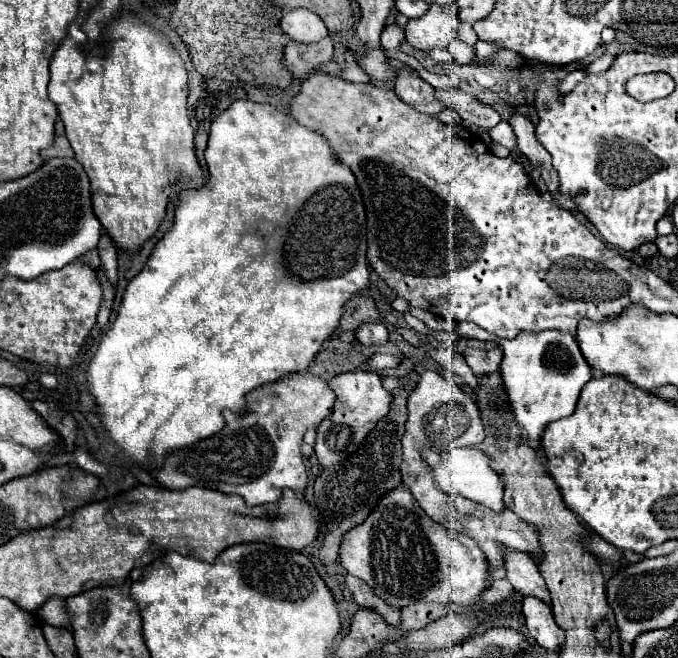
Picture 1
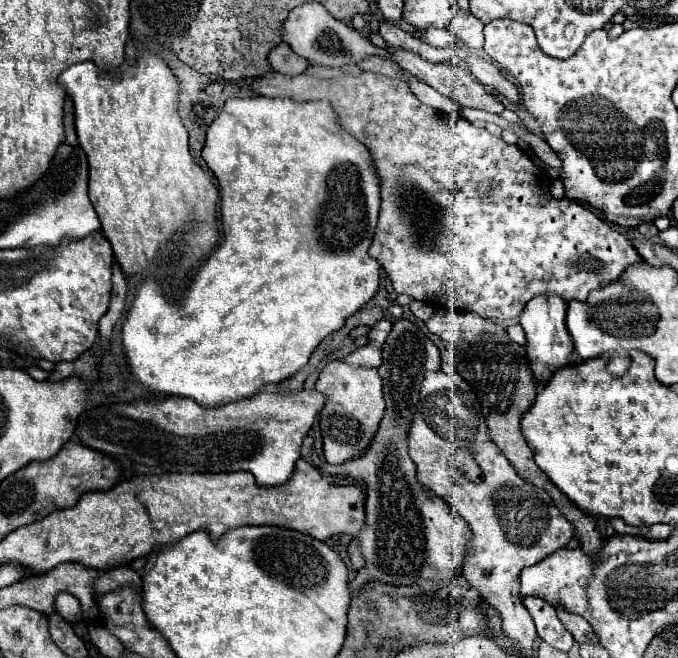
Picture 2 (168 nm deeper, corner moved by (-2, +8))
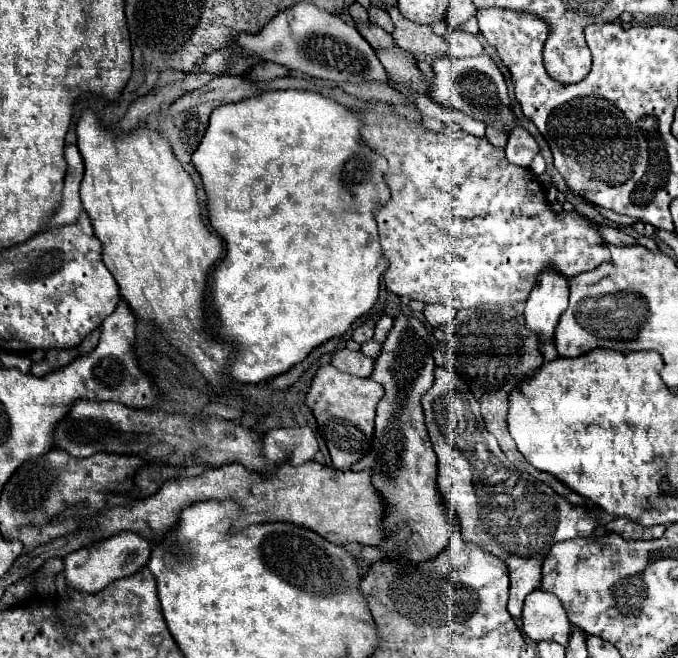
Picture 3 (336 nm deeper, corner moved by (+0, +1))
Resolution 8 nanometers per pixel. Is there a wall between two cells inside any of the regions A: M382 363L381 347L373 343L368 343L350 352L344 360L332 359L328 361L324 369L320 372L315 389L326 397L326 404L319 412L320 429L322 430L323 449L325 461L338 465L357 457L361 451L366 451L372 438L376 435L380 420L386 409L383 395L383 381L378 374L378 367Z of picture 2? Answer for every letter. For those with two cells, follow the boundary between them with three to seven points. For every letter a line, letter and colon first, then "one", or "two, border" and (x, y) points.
A: two, border (342, 361), (351, 365), (368, 366), (376, 369)

